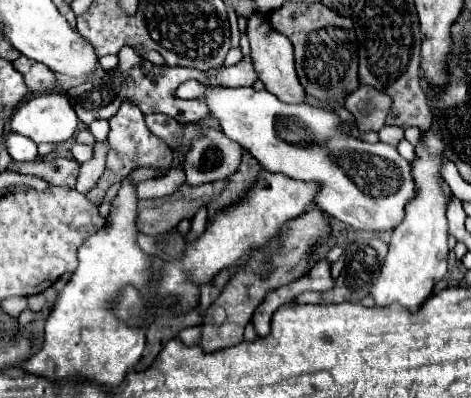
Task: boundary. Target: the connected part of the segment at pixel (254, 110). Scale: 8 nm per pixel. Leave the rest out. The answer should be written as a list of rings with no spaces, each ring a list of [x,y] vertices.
[[[196,81],[182,83],[176,93],[178,99],[200,99],[204,97],[212,115],[218,119],[222,133],[230,139],[234,139],[244,151],[250,151],[250,155],[262,165],[262,169],[270,173],[282,173],[296,181],[314,181],[318,183],[318,193],[314,197],[314,203],[320,211],[326,215],[340,219],[342,223],[364,229],[364,231],[386,231],[398,227],[404,215],[404,205],[416,195],[414,191],[414,179],[412,179],[412,167],[410,163],[400,157],[396,147],[386,143],[368,143],[362,139],[356,139],[344,131],[340,131],[340,117],[334,111],[310,107],[306,103],[302,105],[286,105],[278,101],[272,93],[266,89],[256,91],[252,87],[206,87]]]

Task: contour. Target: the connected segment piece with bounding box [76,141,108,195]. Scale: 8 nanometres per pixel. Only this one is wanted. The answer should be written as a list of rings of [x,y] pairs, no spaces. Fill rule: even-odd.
[[[96,141],[92,159],[82,163],[82,167],[80,167],[80,177],[78,177],[78,183],[76,183],[76,191],[86,195],[92,187],[96,187],[98,179],[102,177],[102,173],[106,169],[106,155],[108,155],[108,141]]]

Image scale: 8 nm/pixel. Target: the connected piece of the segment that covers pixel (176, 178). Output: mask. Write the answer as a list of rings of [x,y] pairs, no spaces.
[[[170,169],[162,179],[152,179],[152,181],[142,181],[138,183],[136,191],[140,199],[156,199],[156,197],[166,197],[172,195],[182,183],[184,183],[184,171],[182,169]]]

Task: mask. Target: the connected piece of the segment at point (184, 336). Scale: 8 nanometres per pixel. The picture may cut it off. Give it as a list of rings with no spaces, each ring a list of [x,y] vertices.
[[[190,327],[190,329],[182,329],[180,331],[180,339],[186,343],[186,345],[192,345],[192,343],[198,343],[200,341],[200,327]]]

